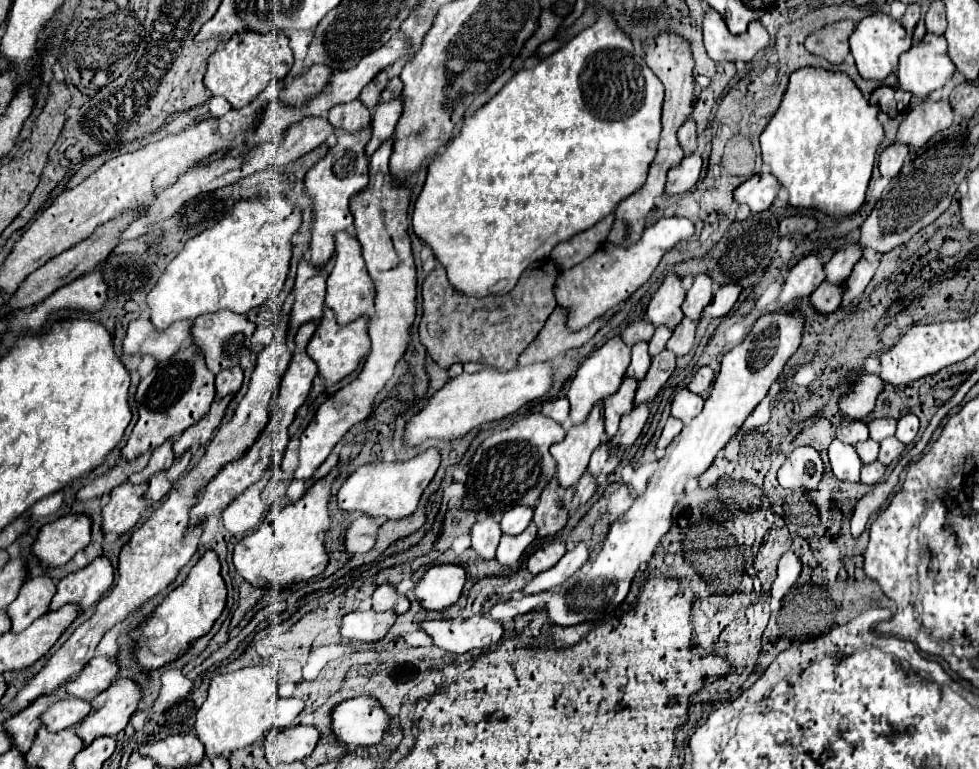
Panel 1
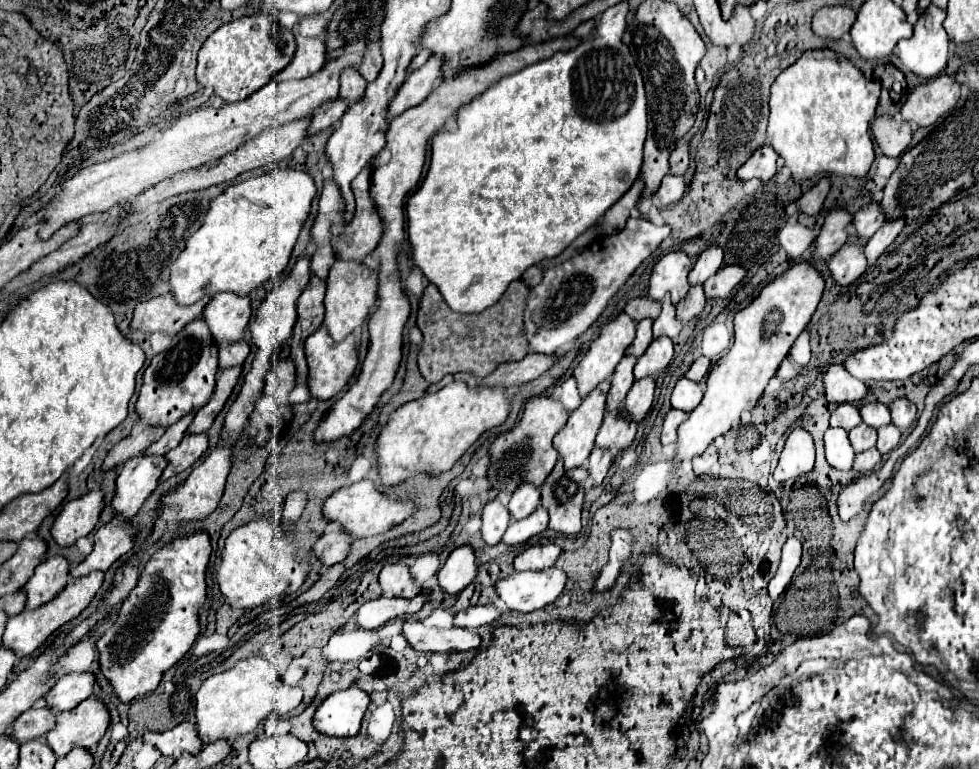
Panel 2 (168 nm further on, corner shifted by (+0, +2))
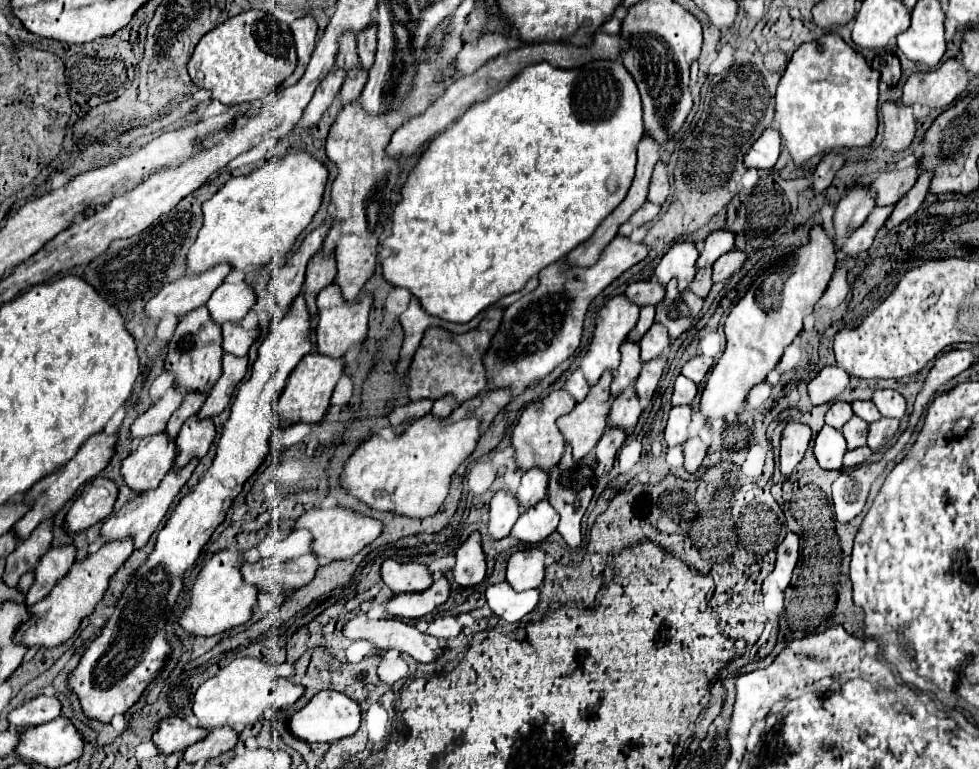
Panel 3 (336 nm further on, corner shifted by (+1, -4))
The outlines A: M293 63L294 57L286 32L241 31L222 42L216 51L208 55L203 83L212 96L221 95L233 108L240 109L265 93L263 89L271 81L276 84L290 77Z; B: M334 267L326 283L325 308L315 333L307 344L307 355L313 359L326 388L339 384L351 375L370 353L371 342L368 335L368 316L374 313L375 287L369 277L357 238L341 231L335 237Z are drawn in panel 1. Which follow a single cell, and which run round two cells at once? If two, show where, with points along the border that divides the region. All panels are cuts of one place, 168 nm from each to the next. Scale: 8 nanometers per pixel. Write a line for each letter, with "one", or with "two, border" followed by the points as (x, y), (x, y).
A: one
B: two, border (325, 307), (332, 312), (334, 319), (341, 325), (351, 322), (359, 316), (367, 316)

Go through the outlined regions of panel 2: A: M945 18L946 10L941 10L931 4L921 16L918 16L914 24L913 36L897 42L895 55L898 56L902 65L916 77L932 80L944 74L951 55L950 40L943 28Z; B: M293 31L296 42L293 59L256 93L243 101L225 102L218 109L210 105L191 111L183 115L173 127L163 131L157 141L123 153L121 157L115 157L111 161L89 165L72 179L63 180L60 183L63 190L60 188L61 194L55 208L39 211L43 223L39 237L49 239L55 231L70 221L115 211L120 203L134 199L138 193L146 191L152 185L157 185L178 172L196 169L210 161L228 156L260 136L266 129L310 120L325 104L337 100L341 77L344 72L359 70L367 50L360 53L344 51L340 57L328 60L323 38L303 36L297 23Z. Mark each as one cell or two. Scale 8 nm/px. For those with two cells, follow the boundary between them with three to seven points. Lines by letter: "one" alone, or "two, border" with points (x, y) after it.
A: one
B: two, border (328, 60), (313, 74), (304, 78), (289, 81), (273, 79)

